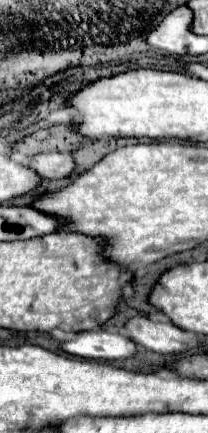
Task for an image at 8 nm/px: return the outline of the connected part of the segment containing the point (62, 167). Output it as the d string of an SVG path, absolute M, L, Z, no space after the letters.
M35 154L29 156L27 166L41 178L61 180L73 172L73 158L71 154Z

